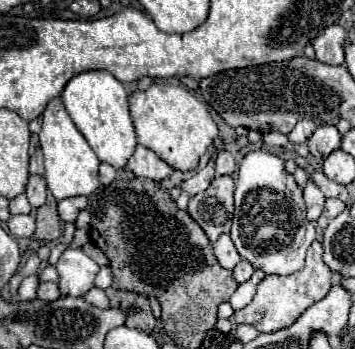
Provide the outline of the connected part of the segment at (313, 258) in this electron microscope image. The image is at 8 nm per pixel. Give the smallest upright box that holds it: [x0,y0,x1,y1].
[233,241,333,333]

